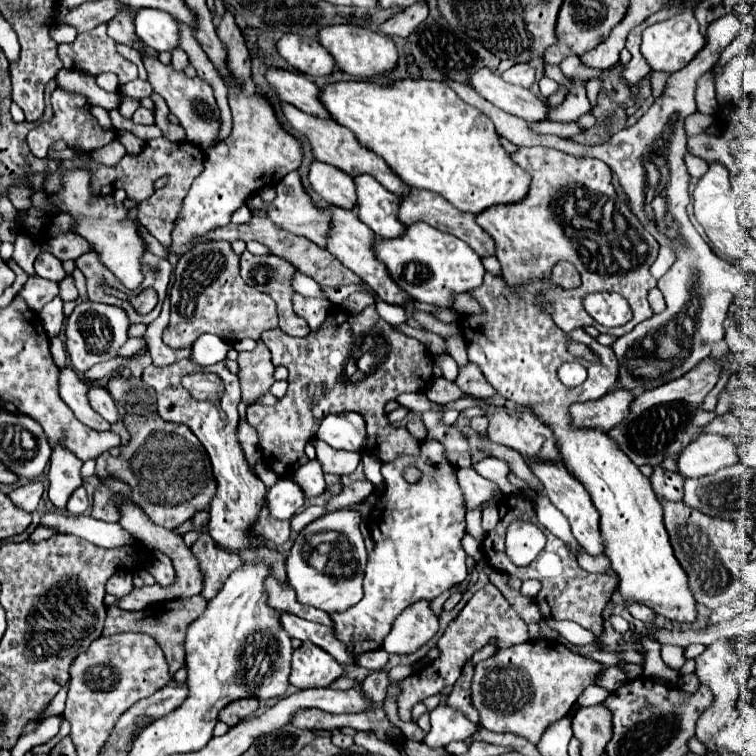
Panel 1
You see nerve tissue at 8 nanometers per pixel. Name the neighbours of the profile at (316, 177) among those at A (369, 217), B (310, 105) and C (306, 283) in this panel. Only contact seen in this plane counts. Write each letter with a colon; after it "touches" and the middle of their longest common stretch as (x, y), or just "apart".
A: touches (354, 192)
B: apart
C: apart

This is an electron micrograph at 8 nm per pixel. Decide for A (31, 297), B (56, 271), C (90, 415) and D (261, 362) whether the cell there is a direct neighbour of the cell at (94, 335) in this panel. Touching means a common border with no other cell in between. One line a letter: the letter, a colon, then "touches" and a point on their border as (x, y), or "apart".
A: apart
B: apart
C: touches (72, 367)
D: apart

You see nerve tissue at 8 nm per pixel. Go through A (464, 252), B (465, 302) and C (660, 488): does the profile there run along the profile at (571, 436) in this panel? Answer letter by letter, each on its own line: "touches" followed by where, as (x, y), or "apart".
A: touches (479, 285)
B: touches (476, 301)
C: touches (653, 490)

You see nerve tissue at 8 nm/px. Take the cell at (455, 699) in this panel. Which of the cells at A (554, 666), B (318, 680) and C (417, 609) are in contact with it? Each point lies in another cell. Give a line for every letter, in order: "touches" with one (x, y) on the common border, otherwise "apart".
A: touches (470, 696)
B: apart
C: apart

